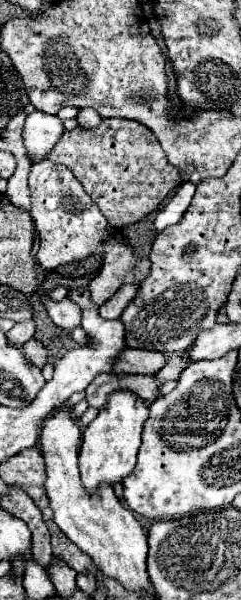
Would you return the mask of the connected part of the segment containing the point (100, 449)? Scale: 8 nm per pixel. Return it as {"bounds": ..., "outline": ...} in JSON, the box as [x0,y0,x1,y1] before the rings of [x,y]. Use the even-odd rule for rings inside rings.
{"bounds":[79,391,147,493],"outline":[[[115,391],[109,395],[109,403],[99,411],[97,419],[89,423],[81,439],[79,469],[83,487],[89,493],[97,493],[103,483],[123,483],[135,469],[137,451],[141,445],[141,427],[147,419],[147,405],[131,391]]]}

